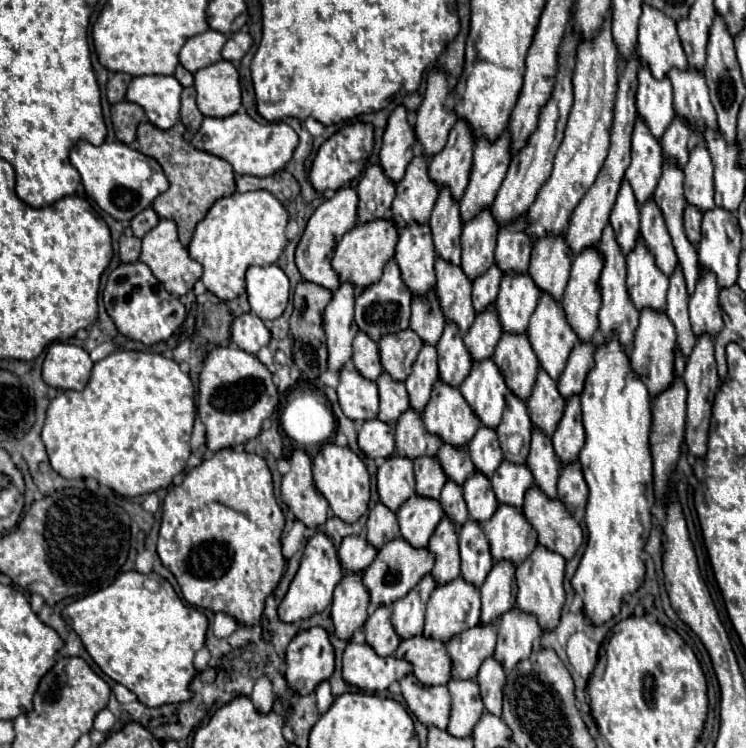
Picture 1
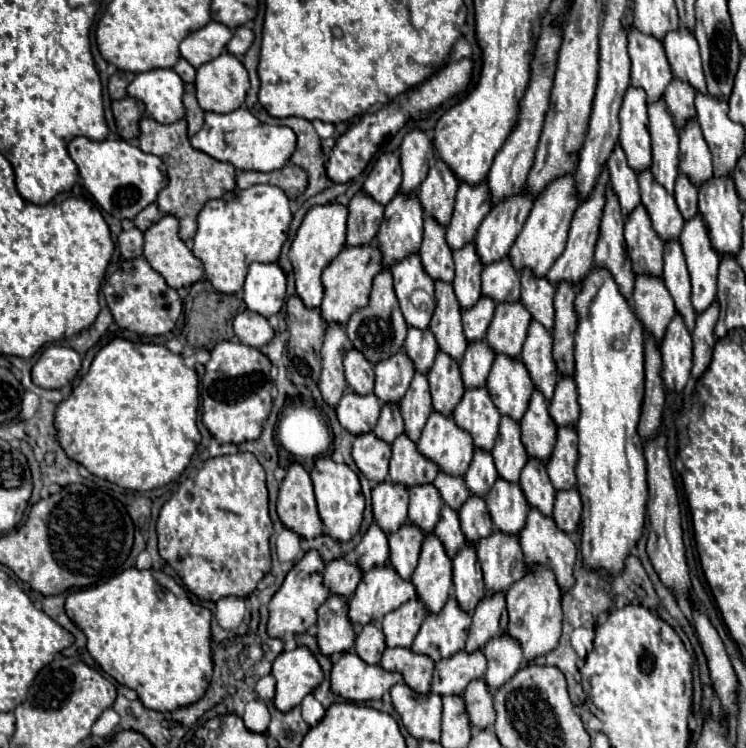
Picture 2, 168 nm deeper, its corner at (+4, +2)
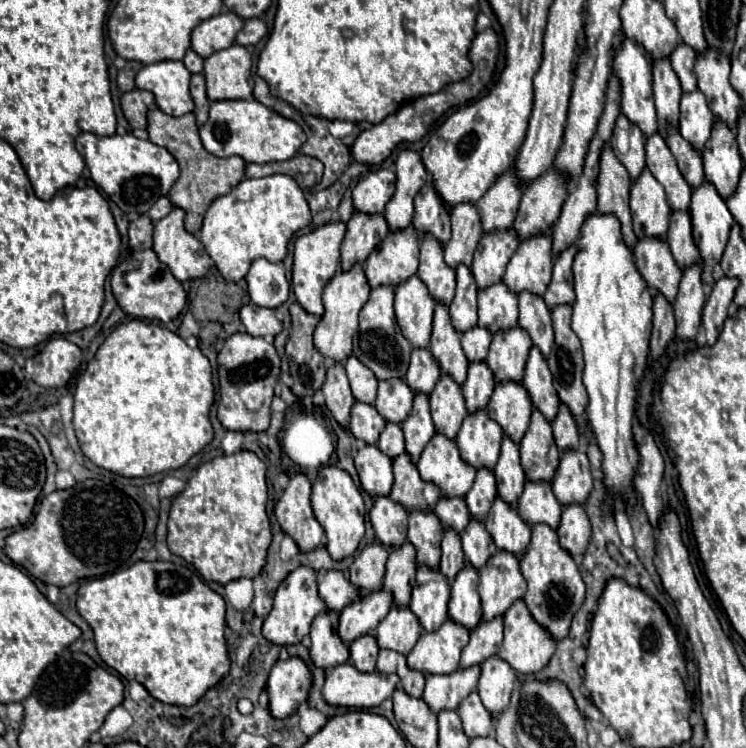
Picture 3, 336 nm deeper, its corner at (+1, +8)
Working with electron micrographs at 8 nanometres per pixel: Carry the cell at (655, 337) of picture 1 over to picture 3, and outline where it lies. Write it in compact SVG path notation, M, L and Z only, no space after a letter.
M645 237L637 241L633 255L635 255L635 265L641 277L647 281L649 289L663 295L669 303L673 303L683 271L675 265L667 241Z

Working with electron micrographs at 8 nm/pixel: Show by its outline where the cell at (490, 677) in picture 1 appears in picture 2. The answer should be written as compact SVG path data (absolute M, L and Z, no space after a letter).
M482 679L472 681L466 687L462 697L464 697L464 705L466 705L466 713L468 713L472 729L476 729L476 731L492 729L496 711L494 711L494 703L492 703L492 693L486 687L486 683Z

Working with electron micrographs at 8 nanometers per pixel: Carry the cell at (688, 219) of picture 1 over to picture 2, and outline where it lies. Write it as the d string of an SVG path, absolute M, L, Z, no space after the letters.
M680 173L676 179L674 195L676 195L676 203L684 219L686 221L692 219L698 213L698 187L692 185L692 181L684 173Z

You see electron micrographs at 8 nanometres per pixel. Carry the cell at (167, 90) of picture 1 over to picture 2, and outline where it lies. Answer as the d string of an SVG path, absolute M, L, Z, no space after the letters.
M152 69L138 73L128 85L128 95L144 101L146 113L158 123L176 123L184 117L184 83L174 69Z

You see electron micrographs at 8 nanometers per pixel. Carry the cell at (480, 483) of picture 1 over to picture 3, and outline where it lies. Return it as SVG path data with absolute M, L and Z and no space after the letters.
M471 517L469 525L461 533L461 541L463 541L463 551L467 561L471 561L471 565L475 565L477 569L483 567L483 561L487 561L491 553L497 551L497 545L493 543L489 531L485 529L485 523L475 517Z

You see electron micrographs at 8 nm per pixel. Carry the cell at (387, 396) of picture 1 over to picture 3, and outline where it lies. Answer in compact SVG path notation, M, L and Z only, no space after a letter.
M387 421L387 425L385 425L385 429L383 429L377 445L389 457L397 457L399 453L403 453L405 451L405 437L403 437L401 425Z

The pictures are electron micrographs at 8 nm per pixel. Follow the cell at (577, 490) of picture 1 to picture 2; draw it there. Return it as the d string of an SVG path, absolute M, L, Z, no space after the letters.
M576 489L558 491L556 493L556 503L554 503L554 515L552 515L556 527L570 535L578 529L580 515L582 515L580 493Z

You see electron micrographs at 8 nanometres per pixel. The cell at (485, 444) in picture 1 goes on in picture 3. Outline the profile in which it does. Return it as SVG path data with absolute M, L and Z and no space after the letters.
M479 467L477 469L477 477L473 487L467 491L467 507L471 517L475 519L485 519L489 513L489 507L493 503L493 499L497 497L497 481L495 481L495 473L487 467Z

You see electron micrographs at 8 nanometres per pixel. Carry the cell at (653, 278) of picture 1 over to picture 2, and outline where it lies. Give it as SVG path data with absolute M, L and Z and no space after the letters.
M638 205L628 217L624 227L626 249L632 259L632 271L648 273L648 275L662 275L662 251L664 241L656 235L650 215L644 205Z

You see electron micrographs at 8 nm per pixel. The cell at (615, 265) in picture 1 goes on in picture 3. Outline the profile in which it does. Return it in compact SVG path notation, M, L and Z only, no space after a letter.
M605 147L599 161L599 179L597 179L597 213L615 215L621 223L621 235L629 249L635 247L635 235L631 229L631 211L629 211L629 191L631 181L627 169L617 161L611 147Z

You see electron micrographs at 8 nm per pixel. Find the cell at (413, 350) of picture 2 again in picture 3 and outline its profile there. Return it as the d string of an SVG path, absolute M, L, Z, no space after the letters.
M413 349L409 371L407 371L407 383L415 393L431 393L435 387L435 381L441 377L441 369L437 359L429 349Z

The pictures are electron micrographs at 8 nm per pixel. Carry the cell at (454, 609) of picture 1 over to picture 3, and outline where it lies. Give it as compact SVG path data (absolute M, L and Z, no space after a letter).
M447 619L437 631L423 633L417 645L407 655L411 669L419 669L425 675L451 673L459 667L461 651L469 641L469 631L461 623Z

